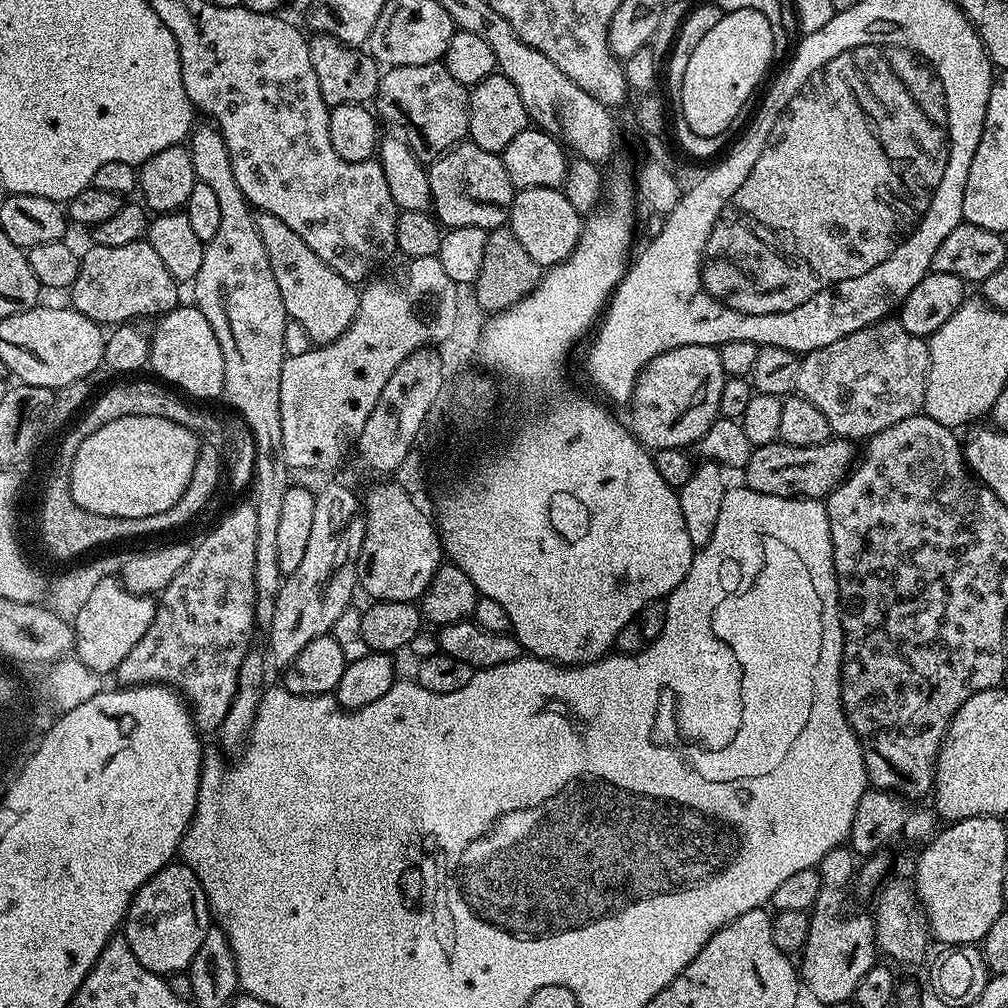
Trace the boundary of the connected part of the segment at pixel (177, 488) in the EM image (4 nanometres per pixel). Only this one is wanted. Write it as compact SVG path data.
M123 416L122 418L114 418L114 422L106 422L106 426L94 430L94 434L87 436L82 442L82 446L78 446L78 450L72 459L72 464L67 468L70 494L81 510L90 514L98 514L99 516L146 518L154 514L162 514L166 510L170 510L170 506L174 506L178 502L178 498L182 498L182 494L194 474L194 466L197 460L201 459L201 456L202 444L196 433L189 430L186 426L178 426L178 422L170 422L166 418L154 418L153 416Z

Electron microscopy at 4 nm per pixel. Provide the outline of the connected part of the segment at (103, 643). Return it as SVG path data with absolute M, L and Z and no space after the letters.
M110 577L102 590L93 593L91 602L85 611L80 611L79 624L76 629L75 659L79 667L89 668L101 674L115 673L116 668L138 646L142 634L150 630L150 622L154 622L157 601L152 596L139 596L125 588L117 578Z

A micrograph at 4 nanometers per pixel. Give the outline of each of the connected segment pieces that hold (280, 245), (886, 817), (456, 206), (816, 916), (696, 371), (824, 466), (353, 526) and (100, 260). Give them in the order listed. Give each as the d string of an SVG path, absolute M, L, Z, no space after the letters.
M257 211L255 218L289 321L297 320L317 345L333 344L356 317L360 301L357 285L330 270L330 266L326 266L326 262L322 262L322 258L318 258L318 254L314 254L314 250L310 250L310 246L306 246L306 242L302 242L286 222L282 222L282 218L274 218L274 214L262 211Z
M869 787L858 798L858 810L854 810L854 822L850 826L847 843L857 857L875 856L877 852L891 849L895 840L920 840L927 842L938 831L938 816L931 807L916 808L913 801L884 791L883 788Z
M461 142L427 165L431 211L445 229L478 226L485 230L508 224L514 189L497 153L482 150L471 142Z
M841 846L830 850L819 862L818 871L820 873L820 893L816 899L816 908L820 910L811 913L810 934L804 943L804 950L798 960L798 975L803 987L816 1000L821 1000L824 1004L840 1004L843 1000L851 1001L856 994L858 982L862 982L862 977L866 975L866 970L870 970L878 960L878 949L876 946L876 926L871 915L864 912L856 912L853 916L844 916L839 920L836 916L827 916L820 912L828 904L828 892L849 891L854 877L858 871L858 860L847 847Z
M711 344L678 346L658 354L642 369L632 391L630 431L645 448L683 448L696 446L720 416L722 386L726 377L722 370L719 347Z
M833 438L818 446L794 446L783 442L761 444L752 448L749 462L742 469L743 483L758 494L798 496L810 500L827 497L854 467L853 441Z
M332 484L316 492L314 523L310 526L306 554L298 570L284 576L284 585L274 602L274 622L266 630L267 651L277 669L292 664L314 638L329 635L338 618L353 603L352 595L358 592L356 563L362 550L364 521L361 497L356 497L346 485Z
M147 239L135 240L126 246L102 246L97 244L89 247L88 253L80 256L80 269L78 278L74 278L70 289L71 307L81 312L86 318L101 326L119 326L129 322L139 321L139 316L152 316L159 318L165 312L171 312L181 303L181 285L166 270L162 258L154 250L154 246L148 244Z

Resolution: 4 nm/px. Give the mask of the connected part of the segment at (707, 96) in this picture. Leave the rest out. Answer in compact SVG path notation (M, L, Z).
M756 12L723 13L720 20L703 35L702 42L690 54L682 81L684 112L688 112L688 124L692 124L696 132L702 132L702 128L716 128L716 120L724 120L724 112L732 112L732 104L740 104L744 96L750 95L750 82L761 82L769 75L764 64L768 64L768 55L772 52L772 35L767 19Z

